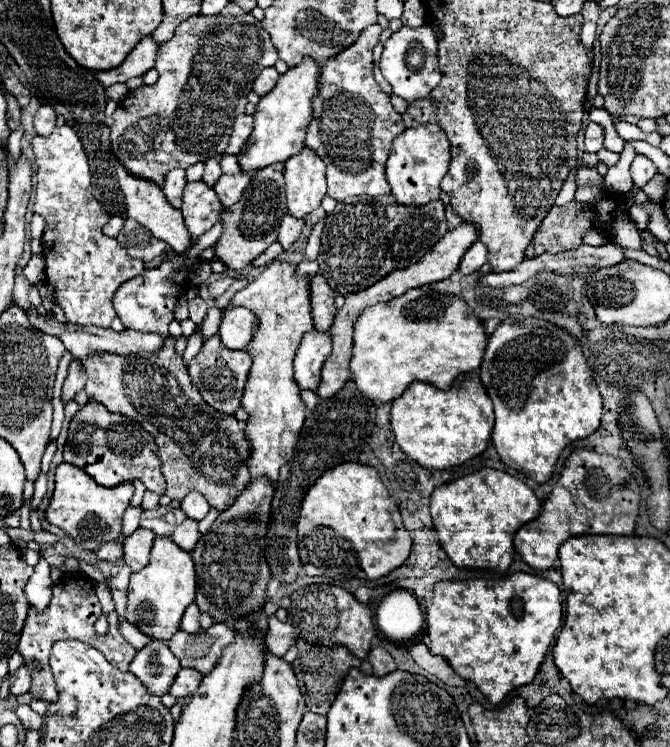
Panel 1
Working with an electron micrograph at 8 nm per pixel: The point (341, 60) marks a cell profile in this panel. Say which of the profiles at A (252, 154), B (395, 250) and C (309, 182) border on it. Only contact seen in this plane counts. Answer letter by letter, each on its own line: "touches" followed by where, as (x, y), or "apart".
A: touches (311, 108)
B: touches (363, 194)
C: touches (323, 163)

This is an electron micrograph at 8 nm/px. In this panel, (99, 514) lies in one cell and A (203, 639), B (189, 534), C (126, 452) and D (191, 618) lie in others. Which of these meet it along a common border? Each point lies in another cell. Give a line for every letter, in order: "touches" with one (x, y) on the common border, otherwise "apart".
A: apart
B: apart
C: touches (93, 478)
D: apart

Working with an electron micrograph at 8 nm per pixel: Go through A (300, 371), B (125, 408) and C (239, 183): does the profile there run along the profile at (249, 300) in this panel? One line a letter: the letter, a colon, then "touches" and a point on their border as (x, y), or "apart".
A: touches (294, 357)
B: touches (250, 451)
C: apart

